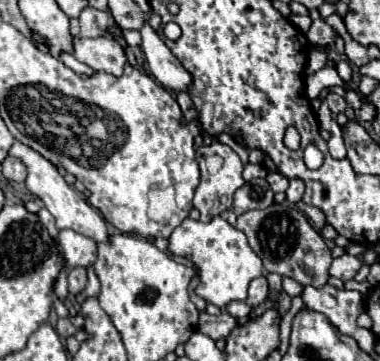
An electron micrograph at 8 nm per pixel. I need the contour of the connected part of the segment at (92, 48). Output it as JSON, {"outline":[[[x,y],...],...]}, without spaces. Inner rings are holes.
{"outline":[[[73,38],[73,52],[79,62],[91,66],[97,72],[111,72],[113,76],[123,74],[127,62],[125,50],[111,38]]]}

